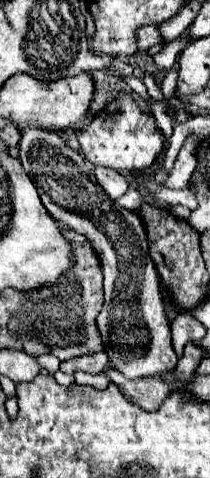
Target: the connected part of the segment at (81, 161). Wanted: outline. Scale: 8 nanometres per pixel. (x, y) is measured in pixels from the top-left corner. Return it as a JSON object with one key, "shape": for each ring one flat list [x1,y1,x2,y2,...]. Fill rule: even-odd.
{"shape":[[36,126,22,128,18,156,36,184,48,214,74,232,84,234,102,258,106,302,98,316,98,328,106,342,106,354,110,356,112,368,120,370,130,380,174,370,178,356,172,348,170,322,160,294,160,276,148,254,142,220,118,202,112,202,104,190,100,190,90,168,92,164,72,150,56,132,40,130]]}

